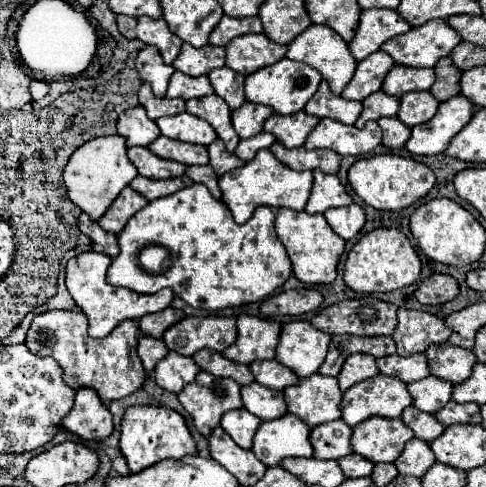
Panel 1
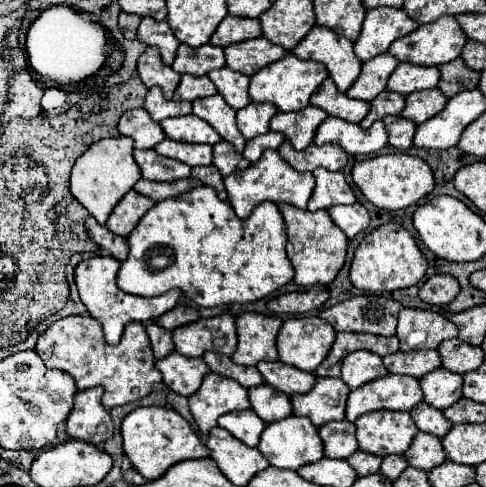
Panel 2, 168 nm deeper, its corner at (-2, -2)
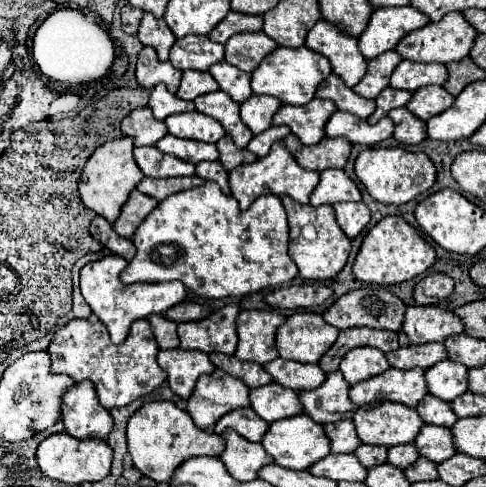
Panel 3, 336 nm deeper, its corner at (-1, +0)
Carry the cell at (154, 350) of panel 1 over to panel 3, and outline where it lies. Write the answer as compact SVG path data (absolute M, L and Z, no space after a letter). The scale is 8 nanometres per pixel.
M151 314L149 324L153 326L153 334L157 338L157 344L161 350L177 348L179 346L179 336L177 336L177 322L165 318L163 314Z

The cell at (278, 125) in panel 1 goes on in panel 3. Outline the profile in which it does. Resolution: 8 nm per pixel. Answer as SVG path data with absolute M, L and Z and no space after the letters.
M311 100L305 106L281 106L273 116L275 126L289 126L305 144L317 144L325 136L325 124L337 106L331 100Z

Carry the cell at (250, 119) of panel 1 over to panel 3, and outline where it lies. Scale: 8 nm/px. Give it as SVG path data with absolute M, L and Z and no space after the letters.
M251 96L241 104L241 120L253 134L261 134L271 126L273 114L279 110L281 100L275 96Z

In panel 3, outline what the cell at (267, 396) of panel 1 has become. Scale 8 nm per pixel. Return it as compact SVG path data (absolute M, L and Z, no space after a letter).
M275 382L253 388L249 398L251 398L251 408L269 424L275 420L281 420L281 418L297 416L303 412L299 394L291 388L285 388Z

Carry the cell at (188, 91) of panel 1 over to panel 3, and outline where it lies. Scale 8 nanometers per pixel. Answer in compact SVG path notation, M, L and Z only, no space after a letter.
M185 70L181 86L177 90L177 96L183 100L195 100L201 94L219 90L217 80L209 72L197 72L197 70Z

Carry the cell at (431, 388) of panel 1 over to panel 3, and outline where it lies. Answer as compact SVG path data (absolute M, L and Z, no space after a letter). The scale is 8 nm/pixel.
M441 360L425 372L429 394L451 402L467 392L467 368L453 360Z

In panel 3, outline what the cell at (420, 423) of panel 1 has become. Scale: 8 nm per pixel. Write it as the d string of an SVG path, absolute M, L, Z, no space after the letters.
M427 394L419 406L417 406L419 416L423 418L425 424L437 424L437 426L447 426L451 428L457 422L457 416L451 410L451 404L447 404L445 400L439 400L431 394Z

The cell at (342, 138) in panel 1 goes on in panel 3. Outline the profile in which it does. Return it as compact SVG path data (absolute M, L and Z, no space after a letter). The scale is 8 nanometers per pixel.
M337 110L327 126L325 126L325 134L329 138L337 138L337 136L343 136L347 138L349 142L353 144L367 144L367 146L373 146L373 144L379 144L383 140L387 140L391 134L393 134L393 120L389 116L381 118L377 124L367 124L367 120L361 120L349 112L341 112Z

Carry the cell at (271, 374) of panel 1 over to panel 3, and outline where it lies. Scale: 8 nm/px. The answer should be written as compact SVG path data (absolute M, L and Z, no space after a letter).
M275 358L263 368L273 376L273 382L291 390L319 388L325 382L325 372L319 370L319 364L303 364L295 360Z

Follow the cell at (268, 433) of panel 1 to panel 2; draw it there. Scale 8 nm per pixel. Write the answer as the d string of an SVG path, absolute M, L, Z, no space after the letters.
M288 416L264 428L258 450L276 468L298 470L324 456L318 428L298 416Z

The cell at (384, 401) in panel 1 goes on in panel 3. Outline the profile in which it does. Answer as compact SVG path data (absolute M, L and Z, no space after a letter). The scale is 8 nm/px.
M389 368L383 374L377 374L361 384L355 384L349 392L349 398L357 404L373 404L373 402L401 402L405 406L417 406L419 400L427 394L425 372L421 368L413 370L397 370Z

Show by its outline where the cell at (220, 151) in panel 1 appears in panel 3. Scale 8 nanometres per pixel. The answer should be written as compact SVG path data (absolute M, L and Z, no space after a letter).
M223 136L217 142L217 150L221 154L219 162L225 166L227 172L231 172L233 168L237 168L241 164L249 164L249 162L257 160L257 156L253 152L249 152L247 148L237 148L229 136Z

